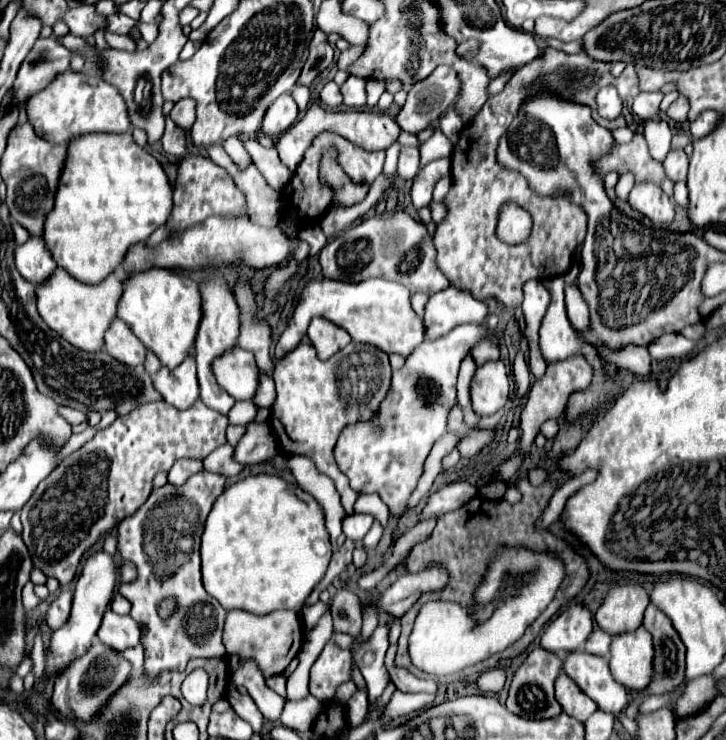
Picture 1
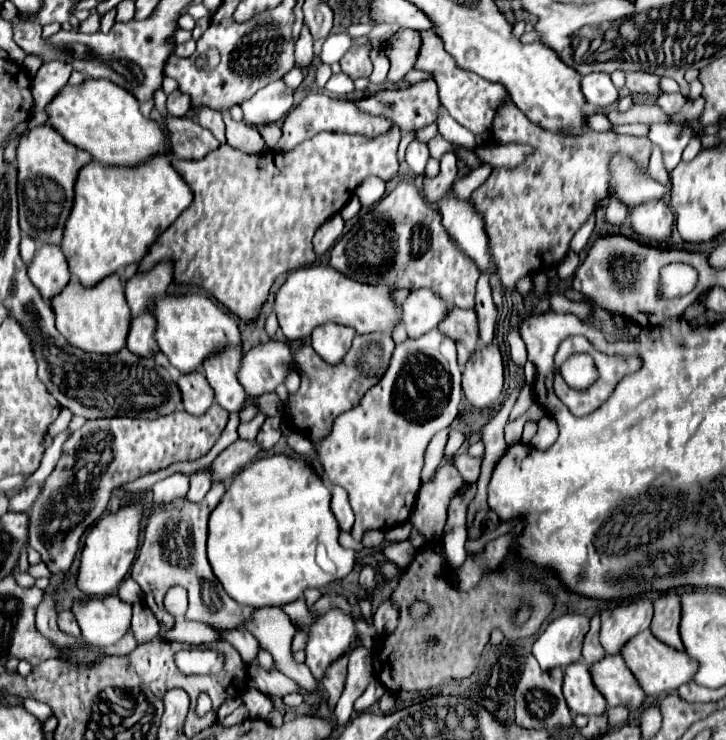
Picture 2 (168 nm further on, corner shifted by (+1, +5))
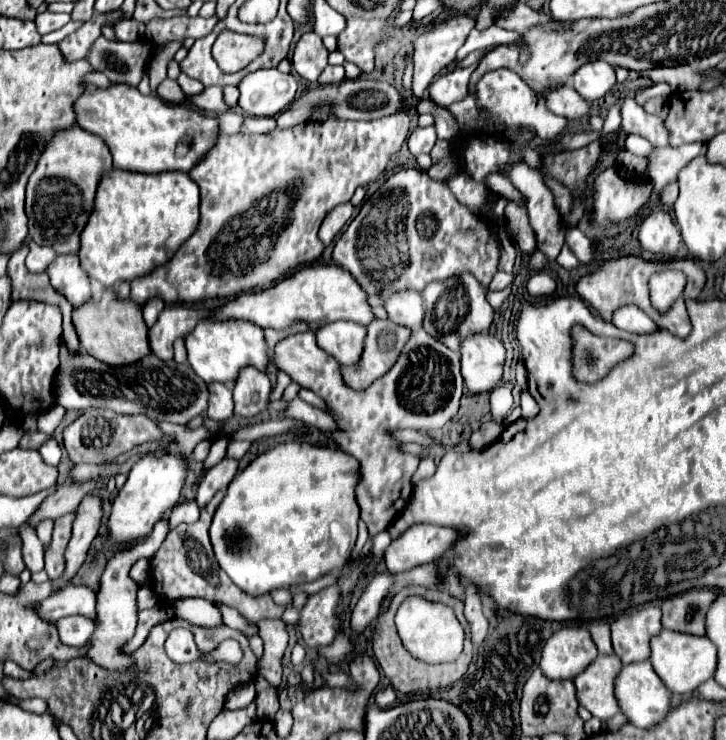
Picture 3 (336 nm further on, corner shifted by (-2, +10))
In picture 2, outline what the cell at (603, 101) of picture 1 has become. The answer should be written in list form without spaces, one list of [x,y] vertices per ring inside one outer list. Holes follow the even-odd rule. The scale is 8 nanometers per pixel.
[[[590,73],[582,77],[582,93],[588,105],[610,107],[618,101],[618,89],[612,85],[608,73]]]

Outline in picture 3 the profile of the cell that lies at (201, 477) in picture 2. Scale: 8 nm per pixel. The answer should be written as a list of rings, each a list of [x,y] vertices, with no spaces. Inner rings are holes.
[[[187,500],[185,504],[177,504],[169,516],[169,530],[179,526],[179,524],[193,524],[195,520],[199,520],[199,506],[195,504],[195,500]]]

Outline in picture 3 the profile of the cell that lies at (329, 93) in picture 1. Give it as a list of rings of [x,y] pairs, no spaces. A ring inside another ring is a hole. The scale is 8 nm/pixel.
[[[315,30],[305,32],[293,48],[293,68],[307,82],[317,82],[317,76],[327,66],[327,48],[321,42],[321,36]]]

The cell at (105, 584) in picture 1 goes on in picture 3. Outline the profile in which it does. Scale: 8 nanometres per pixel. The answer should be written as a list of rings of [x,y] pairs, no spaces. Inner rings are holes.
[[[167,446],[165,454],[155,454],[155,452],[145,454],[131,468],[127,482],[119,490],[119,494],[113,502],[111,516],[109,516],[111,542],[127,544],[127,542],[145,538],[153,530],[153,526],[165,514],[169,514],[171,508],[175,508],[175,504],[181,502],[181,488],[185,484],[189,466],[187,466],[185,458],[175,450],[177,450],[175,446]]]

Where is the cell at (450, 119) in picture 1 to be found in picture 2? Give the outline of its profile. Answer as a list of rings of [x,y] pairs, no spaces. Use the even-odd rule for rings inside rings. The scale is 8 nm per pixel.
[[[454,145],[454,153],[456,153],[456,157],[460,157],[470,169],[472,167],[478,167],[480,165],[480,161],[478,161],[478,157],[474,155],[474,153],[470,153],[468,149],[464,149],[464,147],[460,147],[460,145]]]

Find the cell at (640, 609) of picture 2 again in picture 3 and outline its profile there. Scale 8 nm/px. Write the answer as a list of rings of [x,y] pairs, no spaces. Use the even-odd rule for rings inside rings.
[[[649,603],[633,614],[627,612],[610,623],[611,642],[623,664],[643,662],[651,656],[649,640],[661,632],[661,608]]]

